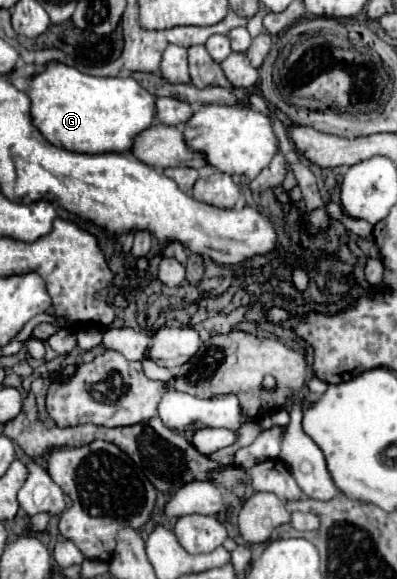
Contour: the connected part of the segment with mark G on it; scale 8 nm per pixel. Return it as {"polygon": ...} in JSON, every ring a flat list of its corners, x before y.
{"polygon":[[50,62,44,72,32,78,28,90,32,100,32,120,34,126,44,134,48,142,58,148,82,154,102,154,102,152,128,152,134,146,138,134,148,130,156,118,156,96,144,90,134,78,96,78,78,72,76,68,64,66,60,62]]}

